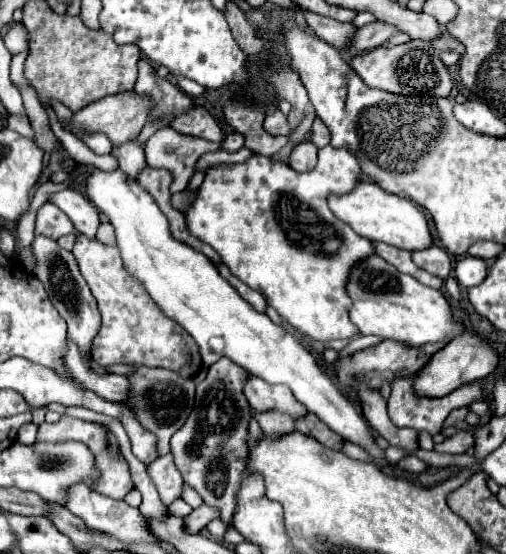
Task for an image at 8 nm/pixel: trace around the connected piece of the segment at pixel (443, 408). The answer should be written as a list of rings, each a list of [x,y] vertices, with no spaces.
[[[397,378],[391,384],[391,396],[387,400],[387,412],[389,412],[389,418],[393,420],[393,424],[397,428],[413,428],[417,432],[423,430],[423,432],[429,432],[431,436],[435,436],[443,430],[443,424],[445,424],[451,410],[469,406],[475,400],[481,400],[481,388],[477,384],[461,386],[443,398],[419,398],[413,392],[413,378]]]

